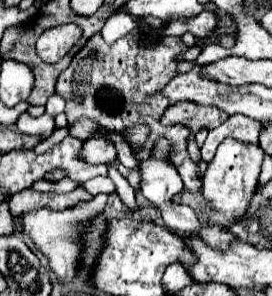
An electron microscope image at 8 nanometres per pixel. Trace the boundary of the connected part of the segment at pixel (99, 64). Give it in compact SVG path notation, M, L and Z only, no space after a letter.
M145 27L141 29L133 29L131 33L127 33L125 37L121 37L119 41L115 41L113 45L107 45L103 41L103 37L99 33L95 33L91 39L87 39L87 43L77 51L77 55L73 57L73 61L69 63L69 67L59 75L57 79L57 95L61 95L65 101L67 101L67 107L65 107L65 115L69 117L69 125L75 123L75 119L79 117L87 117L87 119L95 119L97 123L101 123L107 131L115 131L115 133L123 133L123 129L131 127L131 125L149 125L151 133L147 137L145 143L141 143L133 153L139 161L143 159L149 159L151 157L151 151L157 143L157 139L167 139L169 145L171 145L171 163L177 167L183 183L185 183L185 189L189 193L197 193L201 189L201 177L207 169L205 163L197 163L191 159L189 151L187 151L187 139L181 139L181 133L179 133L179 139L175 135L163 135L165 131L163 125L159 123L159 117L163 115L163 111L167 109L167 99L163 99L159 95L159 91L175 77L175 57L183 51L187 51L189 47L179 39L179 37L167 37L163 33L155 33L155 31L149 31Z

